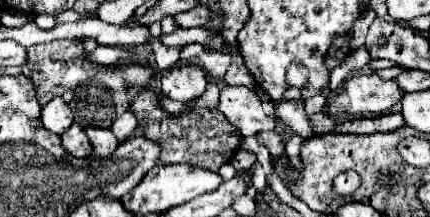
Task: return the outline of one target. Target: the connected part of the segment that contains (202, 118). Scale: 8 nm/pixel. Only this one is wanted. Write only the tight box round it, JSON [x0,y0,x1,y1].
[131,90,243,172]

